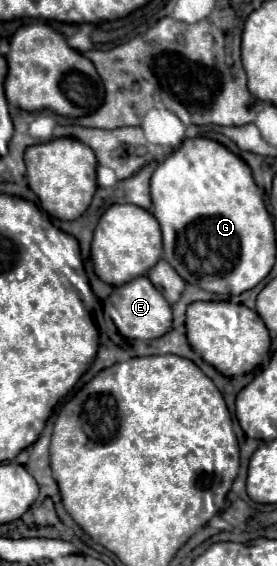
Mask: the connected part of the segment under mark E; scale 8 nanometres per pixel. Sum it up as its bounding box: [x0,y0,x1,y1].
[104,276,172,340]

